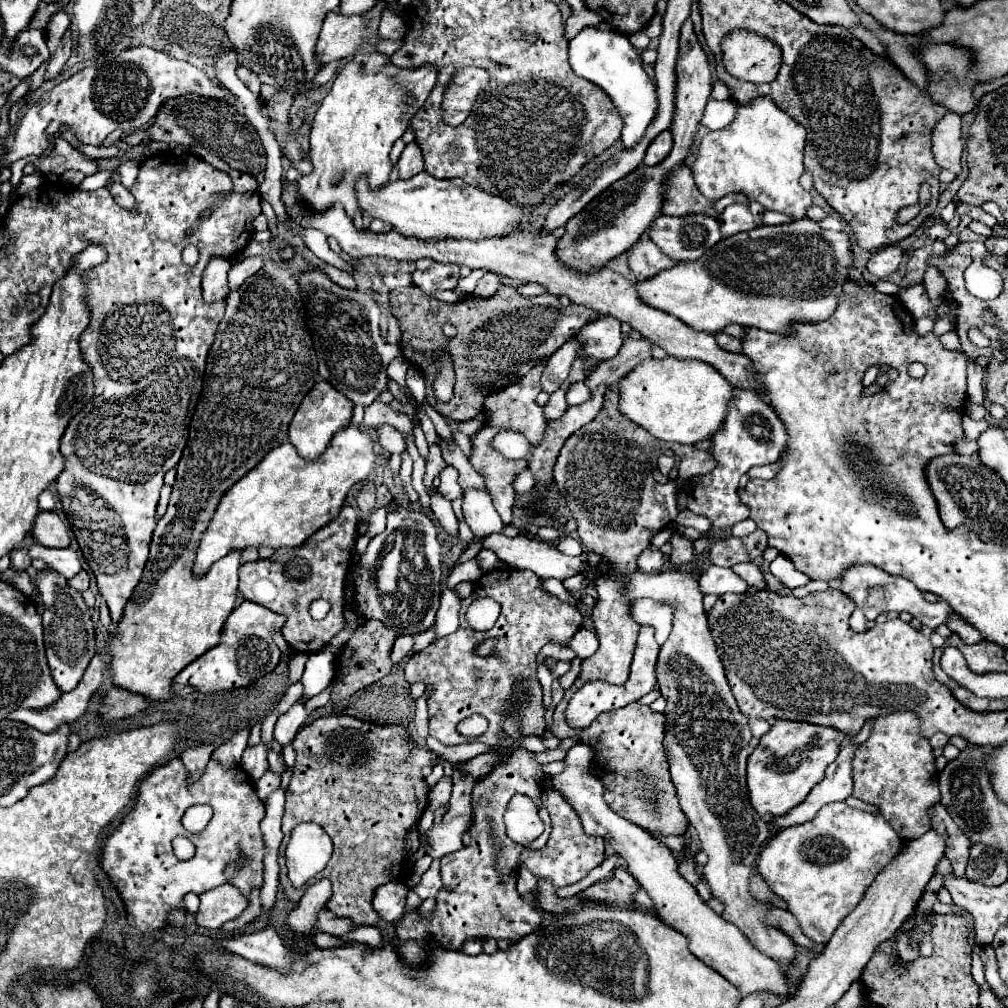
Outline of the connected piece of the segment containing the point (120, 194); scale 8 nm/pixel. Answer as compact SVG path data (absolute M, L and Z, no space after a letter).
M111 181L111 183L107 183L107 189L111 191L111 197L115 199L115 203L119 203L119 205L125 207L125 209L133 209L133 205L135 205L135 197L133 197L121 183Z

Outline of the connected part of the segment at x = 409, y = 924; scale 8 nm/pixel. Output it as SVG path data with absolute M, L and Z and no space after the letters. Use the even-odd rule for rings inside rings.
M513 751L505 755L505 763L497 765L487 777L475 783L473 787L473 817L475 825L469 829L471 843L455 853L449 853L441 859L441 877L443 887L437 893L437 905L431 919L423 919L419 911L405 913L395 925L395 935L399 941L423 939L445 949L461 949L465 939L511 939L517 941L533 933L541 923L541 913L533 909L515 889L521 845L511 841L505 833L503 813L509 799L517 793L527 795L535 801L539 817L545 819L545 831L527 847L545 847L551 833L551 819L547 809L541 803L539 777L543 775L541 765L533 759L529 751Z

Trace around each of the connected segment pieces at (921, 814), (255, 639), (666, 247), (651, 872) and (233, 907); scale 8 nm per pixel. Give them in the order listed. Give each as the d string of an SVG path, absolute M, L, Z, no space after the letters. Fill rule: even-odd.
M897 711L887 717L875 717L869 739L853 755L853 797L875 807L901 839L915 839L931 829L927 809L939 801L937 769L933 747L919 735L919 717L911 711Z
M243 601L239 607L233 609L233 613L227 617L227 623L221 631L221 643L207 653L203 653L199 659L189 663L177 677L177 685L191 685L199 689L201 693L213 693L213 691L231 691L231 689L243 689L253 685L257 679L271 673L281 657L279 647L273 641L273 631L279 631L285 623L285 617L279 613L273 613L261 605L253 605L251 601Z
M693 213L687 217L659 215L655 225L649 229L653 243L671 259L699 259L705 249L721 241L719 221L715 217L703 217L703 213Z
M577 743L567 751L567 755L563 759L565 771L553 775L553 787L573 807L573 811L581 819L585 833L611 841L611 847L615 849L615 853L627 861L629 873L639 881L639 885L653 899L657 915L669 927L673 927L677 933L683 933L689 941L689 951L695 957L699 957L705 965L709 965L711 969L721 973L731 985L735 985L739 989L741 999L745 999L747 995L751 995L755 991L769 991L781 999L791 997L791 993L785 985L781 967L767 955L759 953L735 925L731 925L725 919L721 919L719 915L715 915L701 901L695 887L677 871L677 867L679 867L677 855L667 845L663 845L661 841L651 837L647 831L629 823L627 819L623 819L621 815L617 815L615 811L609 809L609 805L603 801L605 791L603 791L601 781L591 777L591 773L587 773L587 769L591 767L591 759L593 759L593 749Z
M225 883L201 895L201 907L195 921L207 929L221 929L227 921L237 919L245 911L247 903L247 897L243 897L239 889Z

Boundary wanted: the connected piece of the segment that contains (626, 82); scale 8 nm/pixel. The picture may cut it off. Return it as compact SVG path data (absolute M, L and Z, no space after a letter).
M587 27L575 39L569 41L569 63L579 77L599 85L611 97L621 119L625 121L621 141L625 149L635 147L641 141L647 125L655 119L655 113L657 113L655 85L645 73L643 63L637 55L637 49L621 33Z

